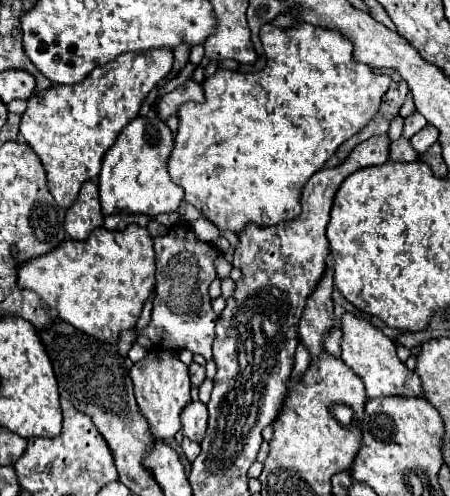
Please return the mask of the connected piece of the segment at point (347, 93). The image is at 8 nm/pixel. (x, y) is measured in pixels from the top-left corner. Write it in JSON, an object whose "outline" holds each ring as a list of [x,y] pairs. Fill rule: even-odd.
{"outline":[[[299,23],[287,29],[279,29],[273,25],[263,25],[261,27],[261,43],[267,55],[267,65],[265,69],[257,71],[257,73],[235,73],[235,71],[227,71],[227,69],[217,69],[215,75],[207,77],[201,87],[205,93],[205,103],[183,103],[177,111],[179,117],[179,131],[175,137],[175,147],[171,151],[169,157],[169,175],[171,179],[183,187],[185,191],[185,203],[191,203],[193,207],[197,207],[205,219],[209,219],[213,225],[217,225],[219,229],[231,229],[231,231],[241,231],[245,227],[245,223],[255,223],[255,225],[277,225],[283,223],[287,219],[295,219],[299,215],[299,193],[303,189],[303,185],[307,183],[307,179],[319,171],[325,161],[337,151],[337,147],[347,141],[351,135],[355,135],[357,131],[361,131],[371,117],[375,117],[375,113],[379,111],[381,105],[381,97],[385,95],[385,91],[389,89],[389,75],[377,75],[373,73],[371,67],[357,63],[353,59],[353,45],[347,37],[343,37],[337,31],[331,29],[323,29],[323,27],[315,27],[309,23]]]}

